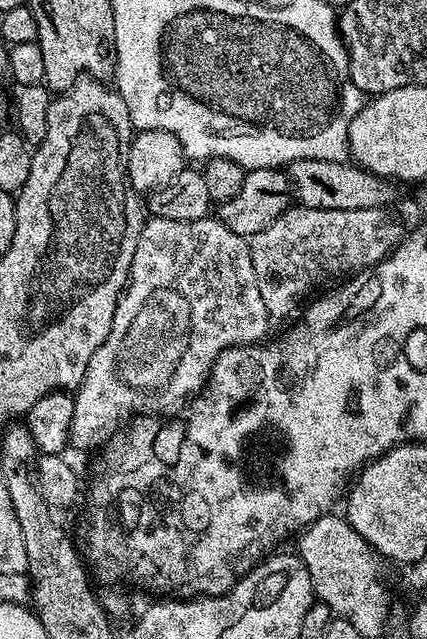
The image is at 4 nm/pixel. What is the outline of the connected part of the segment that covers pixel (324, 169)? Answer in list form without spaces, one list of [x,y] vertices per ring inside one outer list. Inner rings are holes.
[[[291,160],[288,175],[293,195],[304,208],[320,210],[385,209],[394,200],[395,185],[384,176],[367,172],[354,162],[341,160]]]

